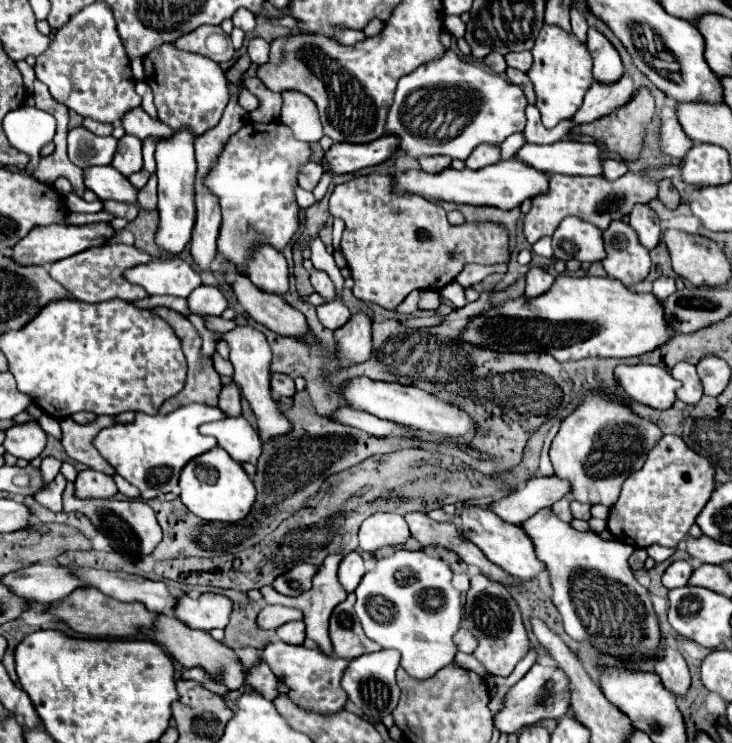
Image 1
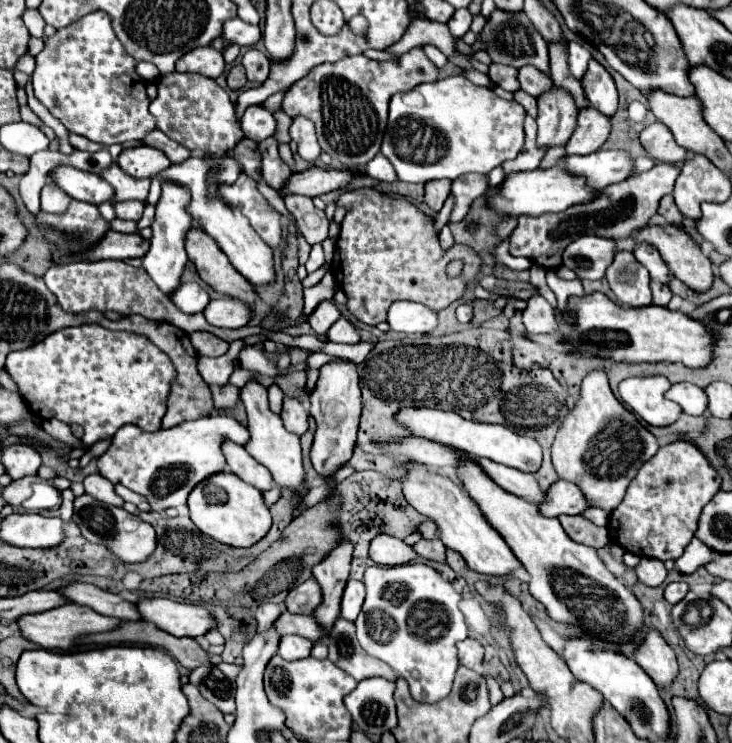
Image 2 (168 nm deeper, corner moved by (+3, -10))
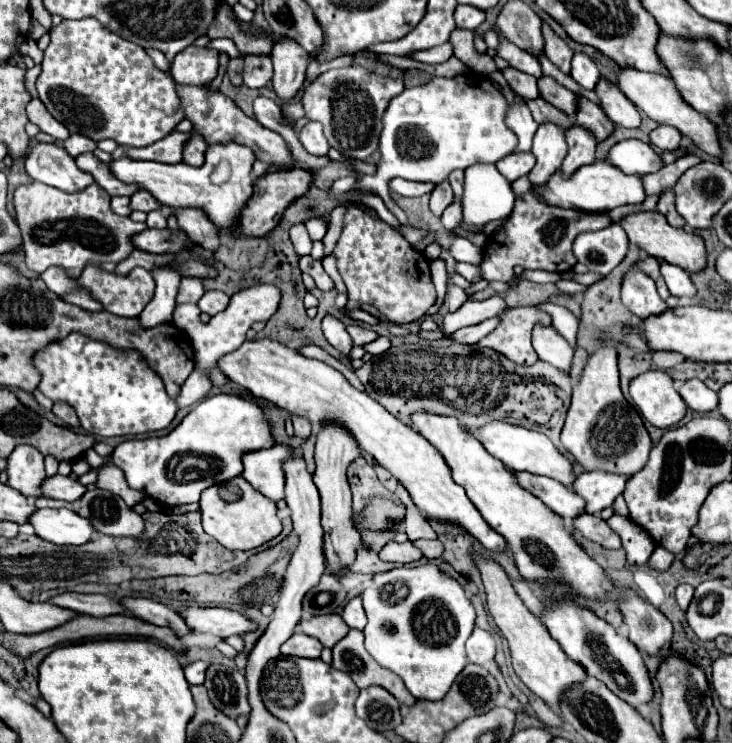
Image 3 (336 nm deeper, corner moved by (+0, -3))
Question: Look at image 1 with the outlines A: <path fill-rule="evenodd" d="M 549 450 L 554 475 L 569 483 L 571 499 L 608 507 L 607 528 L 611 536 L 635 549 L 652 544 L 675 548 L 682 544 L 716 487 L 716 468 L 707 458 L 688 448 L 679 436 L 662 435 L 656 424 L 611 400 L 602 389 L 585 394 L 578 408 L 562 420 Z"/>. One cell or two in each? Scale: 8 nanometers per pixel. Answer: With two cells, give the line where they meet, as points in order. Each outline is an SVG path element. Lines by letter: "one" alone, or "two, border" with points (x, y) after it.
A: two, border (663, 435), (649, 450), (642, 465), (625, 479), (621, 485), (617, 500), (609, 508)

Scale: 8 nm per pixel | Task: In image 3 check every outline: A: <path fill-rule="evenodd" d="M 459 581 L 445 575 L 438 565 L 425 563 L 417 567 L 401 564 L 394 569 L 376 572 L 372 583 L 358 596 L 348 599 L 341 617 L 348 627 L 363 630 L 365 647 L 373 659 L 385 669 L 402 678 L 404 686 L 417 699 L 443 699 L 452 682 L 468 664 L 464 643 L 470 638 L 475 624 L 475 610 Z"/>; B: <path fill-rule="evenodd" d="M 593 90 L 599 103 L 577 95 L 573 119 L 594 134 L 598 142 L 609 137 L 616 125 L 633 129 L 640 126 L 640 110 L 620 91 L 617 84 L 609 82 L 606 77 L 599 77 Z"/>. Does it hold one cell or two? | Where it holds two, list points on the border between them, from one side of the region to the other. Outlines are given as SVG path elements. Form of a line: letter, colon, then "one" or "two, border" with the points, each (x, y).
A: two, border (361, 595), (363, 610), (366, 615), (363, 629)
B: two, border (599, 103), (603, 112), (616, 124)

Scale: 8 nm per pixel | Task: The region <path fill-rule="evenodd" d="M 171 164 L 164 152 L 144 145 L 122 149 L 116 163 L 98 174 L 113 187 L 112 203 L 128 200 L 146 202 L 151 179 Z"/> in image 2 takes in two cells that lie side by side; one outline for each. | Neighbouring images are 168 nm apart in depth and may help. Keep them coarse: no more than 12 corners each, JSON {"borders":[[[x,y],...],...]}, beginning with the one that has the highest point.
{"borders":[[[144,145],[122,149],[116,164],[134,178],[153,179],[172,162]],[[115,162],[98,174],[112,203],[147,201],[150,178],[134,178]]]}

